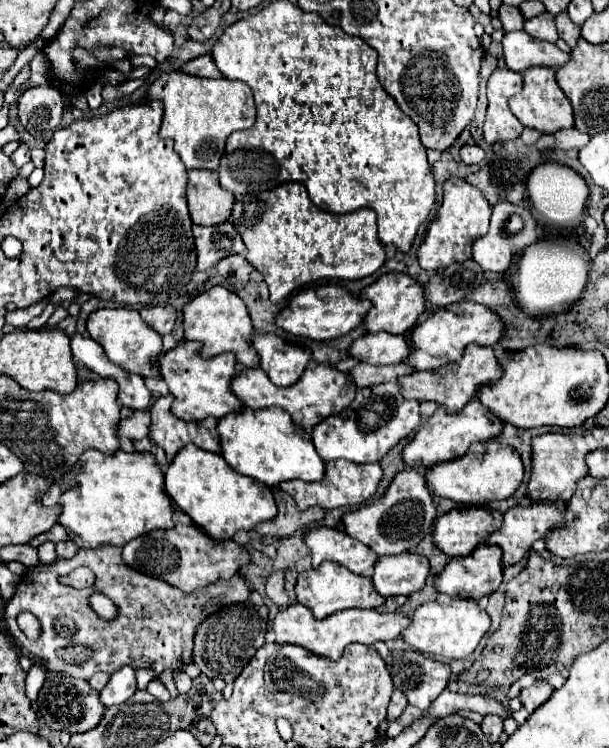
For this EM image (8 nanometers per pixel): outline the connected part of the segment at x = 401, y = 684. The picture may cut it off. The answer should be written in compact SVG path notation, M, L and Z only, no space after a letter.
M390 651L386 659L394 687L404 691L410 705L426 711L428 705L448 687L450 667L416 651Z

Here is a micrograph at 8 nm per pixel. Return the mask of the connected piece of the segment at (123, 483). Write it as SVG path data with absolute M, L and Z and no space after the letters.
M90 449L80 457L76 485L72 487L72 475L64 477L44 493L40 503L44 507L62 507L58 525L62 525L70 541L82 549L96 549L102 545L124 547L128 541L148 531L172 529L172 501L164 493L164 473L150 453L118 451L106 457Z

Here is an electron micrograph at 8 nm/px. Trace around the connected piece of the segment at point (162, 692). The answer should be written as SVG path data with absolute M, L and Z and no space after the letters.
M150 681L148 693L154 695L158 701L168 701L168 699L170 699L170 693L168 693L168 689L164 687L162 681Z

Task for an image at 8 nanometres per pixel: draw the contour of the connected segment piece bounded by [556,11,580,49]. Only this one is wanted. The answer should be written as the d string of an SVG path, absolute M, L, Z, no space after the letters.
M564 11L564 13L560 13L560 15L556 15L556 27L558 27L558 33L560 33L560 37L568 43L568 47L576 47L576 41L578 41L578 37L580 37L580 27L576 25L576 23L572 23L570 21L570 17L568 17L568 13Z

